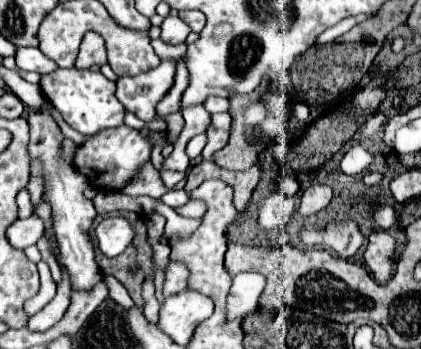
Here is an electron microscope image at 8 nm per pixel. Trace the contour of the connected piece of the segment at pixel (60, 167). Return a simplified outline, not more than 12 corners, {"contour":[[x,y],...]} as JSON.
{"contour":[[29,112],[27,154],[41,162],[61,262],[73,290],[101,282],[83,196],[49,114]]}

